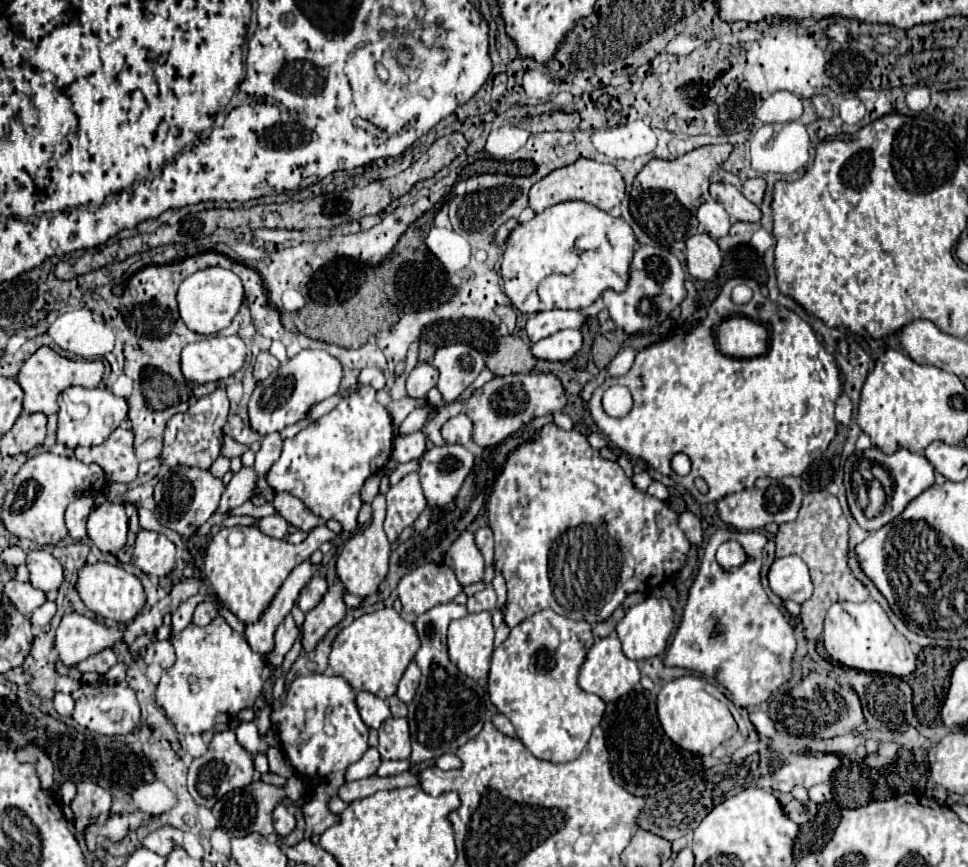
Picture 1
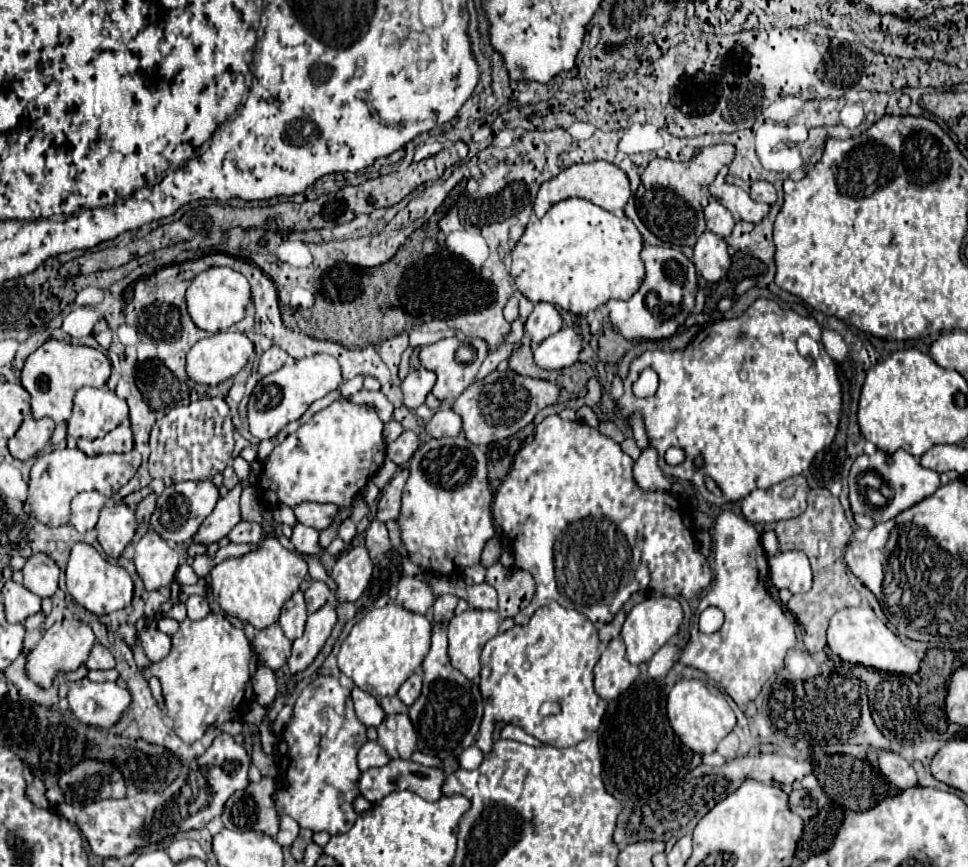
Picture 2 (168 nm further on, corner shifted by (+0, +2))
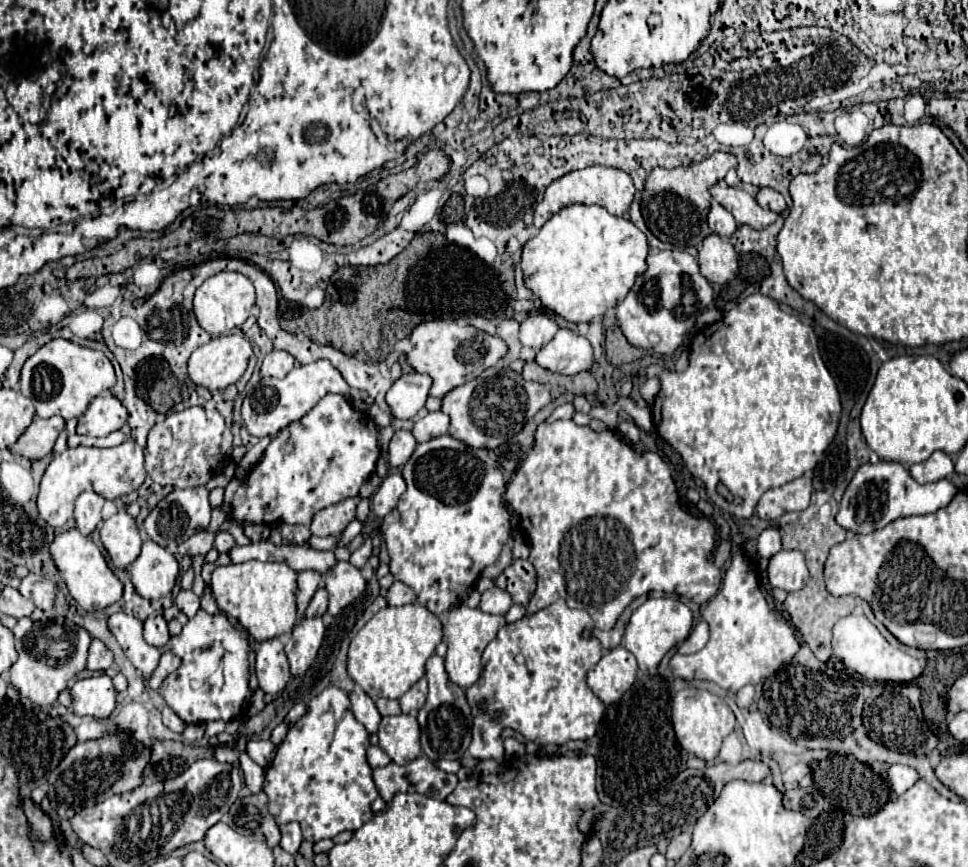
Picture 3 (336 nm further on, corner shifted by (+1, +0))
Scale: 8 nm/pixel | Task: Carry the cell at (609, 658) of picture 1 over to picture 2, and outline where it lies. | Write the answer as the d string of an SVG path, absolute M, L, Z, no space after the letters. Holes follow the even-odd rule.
M613 638L601 652L601 658L593 670L595 692L603 700L613 700L625 692L639 676L639 666L625 658L625 644L621 638Z

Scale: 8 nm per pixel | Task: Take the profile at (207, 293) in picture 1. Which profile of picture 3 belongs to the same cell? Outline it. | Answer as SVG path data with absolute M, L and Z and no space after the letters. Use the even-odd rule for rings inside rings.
M218 272L210 276L194 294L194 314L198 324L212 336L228 334L230 330L242 326L248 316L250 308L254 306L256 294L252 282L240 272Z

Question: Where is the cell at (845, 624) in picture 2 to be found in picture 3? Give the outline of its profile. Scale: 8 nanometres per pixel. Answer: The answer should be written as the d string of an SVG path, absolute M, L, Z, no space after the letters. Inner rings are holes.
M862 604L864 612L856 612L844 616L836 622L832 630L832 648L834 656L844 662L844 666L854 672L866 676L868 680L894 680L894 682L910 682L922 674L934 651L916 649L898 641L887 628L874 616L868 604Z

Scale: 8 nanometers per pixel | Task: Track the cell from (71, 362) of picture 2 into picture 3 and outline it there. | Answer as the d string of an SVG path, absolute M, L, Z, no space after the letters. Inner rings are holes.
M56 338L46 342L34 356L26 360L20 376L20 390L36 406L36 416L62 416L64 420L78 418L90 400L116 384L114 368L100 350L78 346L70 340Z

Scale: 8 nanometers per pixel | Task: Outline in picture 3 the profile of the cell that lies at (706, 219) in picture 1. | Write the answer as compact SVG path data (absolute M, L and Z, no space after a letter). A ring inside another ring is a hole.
M712 202L712 208L710 208L710 212L708 212L708 224L710 224L710 230L712 232L716 232L718 236L722 236L722 238L730 238L734 232L736 232L736 220L734 220L734 216L724 208L724 206L720 206L718 202Z

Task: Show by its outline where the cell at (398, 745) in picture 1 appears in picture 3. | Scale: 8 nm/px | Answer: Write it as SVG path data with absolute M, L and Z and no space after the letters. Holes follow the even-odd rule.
M410 714L384 716L378 728L378 738L380 748L396 764L406 764L420 756L420 728Z

